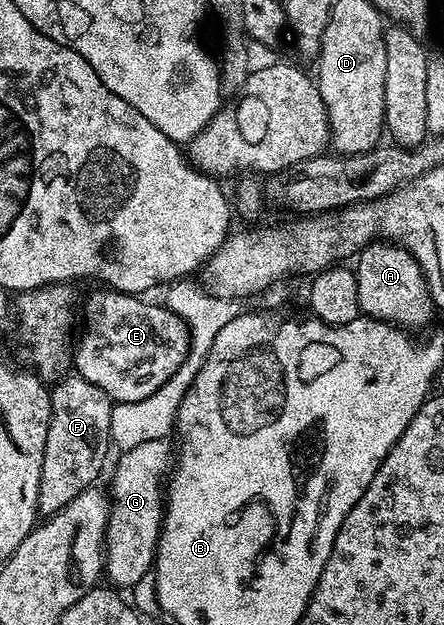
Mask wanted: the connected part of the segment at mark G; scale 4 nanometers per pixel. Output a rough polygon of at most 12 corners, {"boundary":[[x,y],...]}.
{"boundary":[[167,437],[118,454],[105,577],[152,572],[163,530]]}

